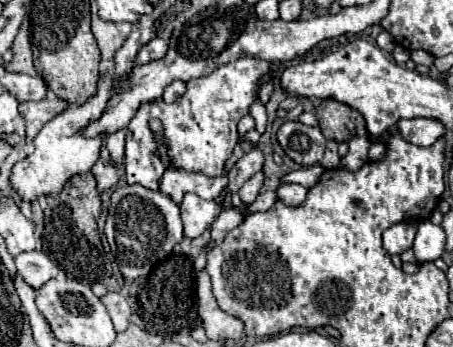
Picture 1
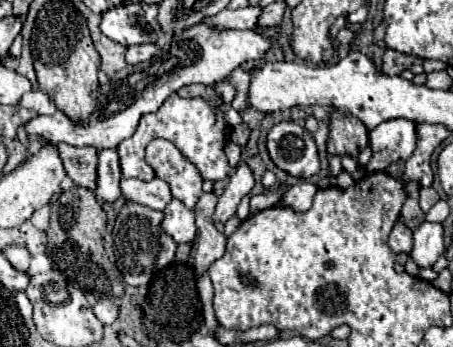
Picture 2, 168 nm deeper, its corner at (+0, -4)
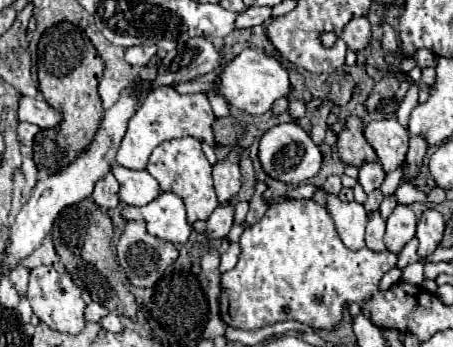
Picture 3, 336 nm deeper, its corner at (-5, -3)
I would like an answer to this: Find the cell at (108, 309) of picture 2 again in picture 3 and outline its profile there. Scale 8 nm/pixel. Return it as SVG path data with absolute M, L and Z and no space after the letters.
M91 302L91 304L87 304L85 306L85 320L91 320L91 322L99 322L103 316L107 316L109 314L109 310L107 308L103 308L101 304L97 304L97 302Z

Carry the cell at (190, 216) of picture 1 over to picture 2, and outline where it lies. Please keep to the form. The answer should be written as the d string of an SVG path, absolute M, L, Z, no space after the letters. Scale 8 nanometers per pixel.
M172 199L168 207L164 209L164 221L162 221L162 231L172 235L176 243L192 243L196 237L196 217L194 209L186 209L182 201Z

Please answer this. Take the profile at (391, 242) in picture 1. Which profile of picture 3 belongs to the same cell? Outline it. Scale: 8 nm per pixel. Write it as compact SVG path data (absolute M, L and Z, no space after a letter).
M397 204L397 208L387 218L387 230L383 236L387 250L399 254L403 246L415 236L415 224L417 220L415 220L413 210L405 204Z

